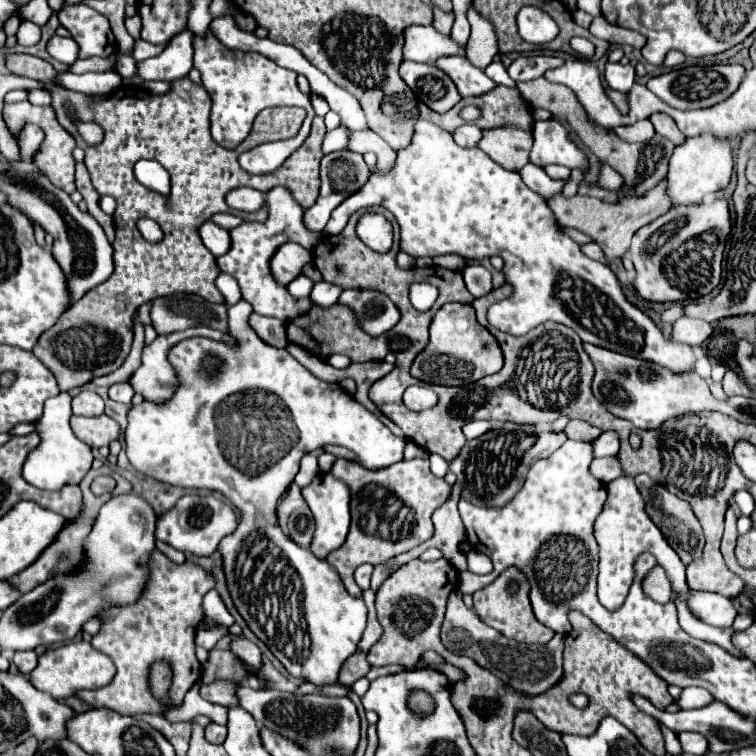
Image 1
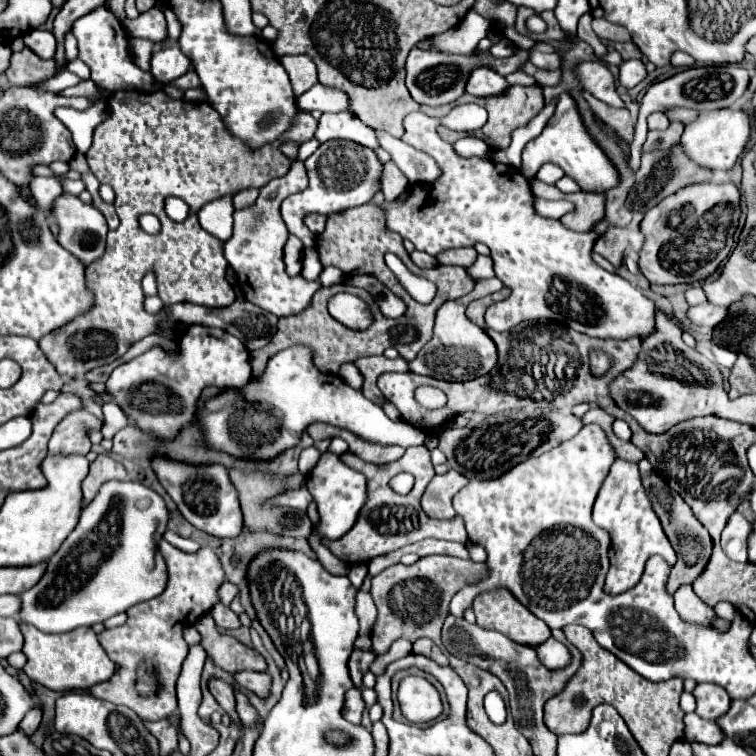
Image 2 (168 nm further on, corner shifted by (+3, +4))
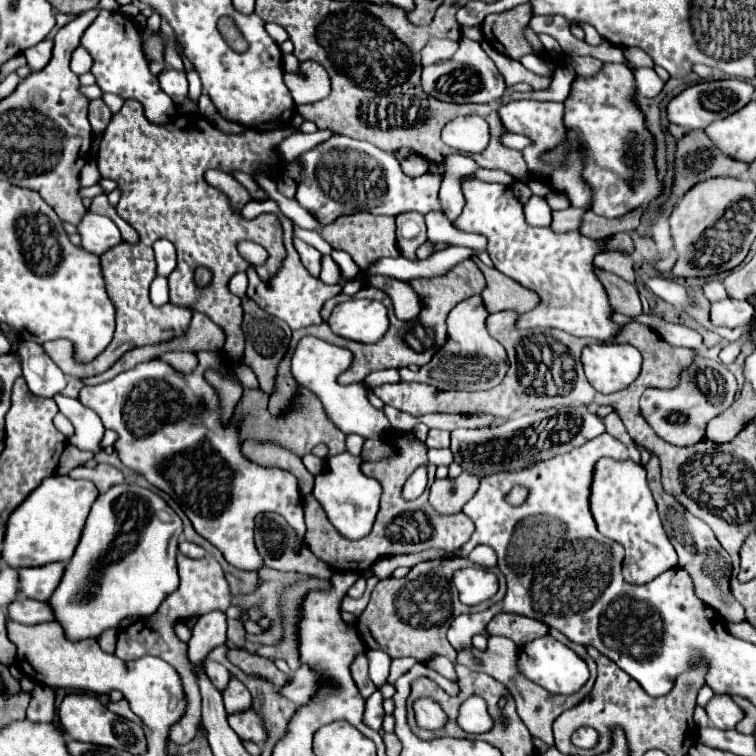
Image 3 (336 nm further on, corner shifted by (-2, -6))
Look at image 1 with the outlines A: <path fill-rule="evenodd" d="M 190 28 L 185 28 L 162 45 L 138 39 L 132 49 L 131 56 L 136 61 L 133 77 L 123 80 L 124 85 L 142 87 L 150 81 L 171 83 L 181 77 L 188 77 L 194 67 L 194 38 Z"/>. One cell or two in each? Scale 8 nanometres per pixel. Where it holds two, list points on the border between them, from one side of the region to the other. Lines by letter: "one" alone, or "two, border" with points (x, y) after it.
A: two, border (166, 44), (154, 56), (136, 61)

